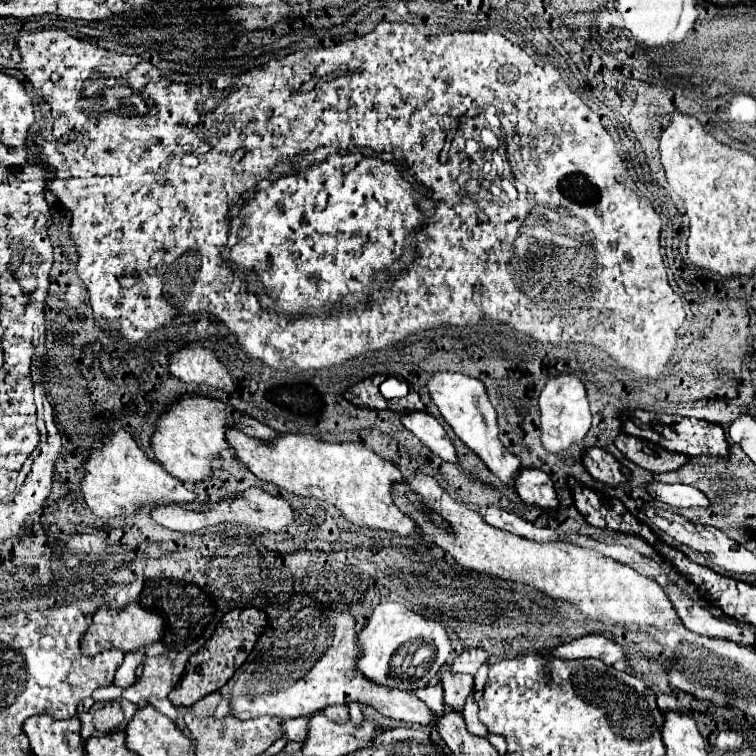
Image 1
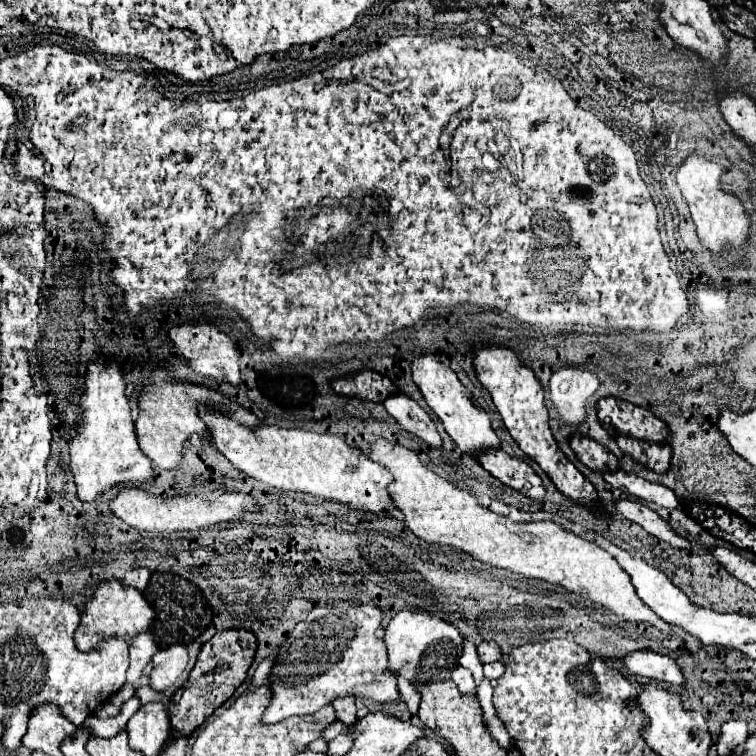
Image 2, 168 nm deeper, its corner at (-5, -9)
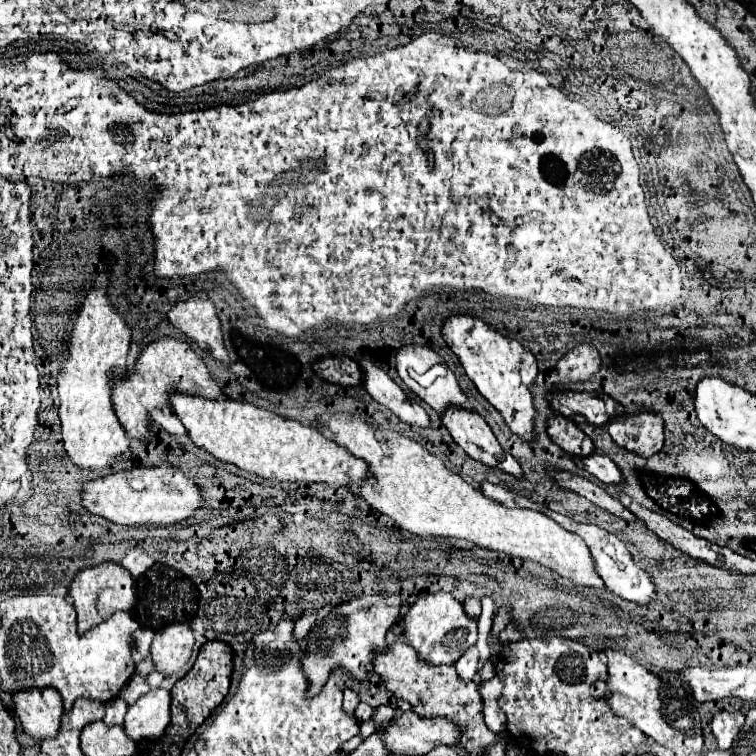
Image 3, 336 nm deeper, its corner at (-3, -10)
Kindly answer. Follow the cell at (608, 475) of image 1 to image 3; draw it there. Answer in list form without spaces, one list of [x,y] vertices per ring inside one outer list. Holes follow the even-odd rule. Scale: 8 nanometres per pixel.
[[[563,415],[549,419],[547,433],[553,439],[553,443],[557,443],[565,453],[577,455],[577,457],[581,453],[581,443],[587,437],[571,419],[567,419]]]

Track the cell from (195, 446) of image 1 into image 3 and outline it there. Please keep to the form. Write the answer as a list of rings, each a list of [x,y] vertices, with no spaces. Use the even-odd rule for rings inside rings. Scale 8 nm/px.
[[[163,337],[147,345],[147,349],[141,353],[141,357],[135,363],[133,375],[125,377],[123,381],[117,381],[117,387],[113,391],[113,405],[129,439],[139,439],[141,443],[151,441],[153,429],[151,429],[149,413],[155,409],[171,407],[169,403],[171,391],[181,391],[183,395],[197,395],[207,399],[225,397],[223,391],[211,379],[203,359],[185,341]]]

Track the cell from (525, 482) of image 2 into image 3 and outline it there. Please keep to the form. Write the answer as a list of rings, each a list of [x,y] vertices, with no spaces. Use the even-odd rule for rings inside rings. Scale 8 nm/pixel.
[[[451,407],[441,419],[449,429],[451,437],[455,439],[455,443],[471,459],[481,461],[487,467],[497,467],[517,479],[523,477],[519,461],[501,449],[491,427],[485,423],[485,419],[479,413]]]

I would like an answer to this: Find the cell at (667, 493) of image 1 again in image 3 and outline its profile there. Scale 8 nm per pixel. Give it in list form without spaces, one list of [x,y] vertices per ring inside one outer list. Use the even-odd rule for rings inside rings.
[[[589,455],[589,459],[577,459],[573,457],[573,461],[579,465],[581,461],[581,467],[585,471],[589,471],[593,477],[597,477],[601,483],[613,483],[613,485],[619,485],[625,481],[621,469],[609,459],[609,457],[603,457],[603,455]]]

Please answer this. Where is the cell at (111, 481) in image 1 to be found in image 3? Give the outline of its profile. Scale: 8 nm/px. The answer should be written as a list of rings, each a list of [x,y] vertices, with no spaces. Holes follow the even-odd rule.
[[[101,273],[95,281],[93,291],[89,291],[73,327],[69,361],[57,377],[63,445],[73,465],[87,471],[109,469],[115,459],[133,461],[129,439],[115,415],[111,401],[115,383],[119,379],[125,379],[125,359],[131,343],[131,329],[105,299],[107,279],[109,277]]]

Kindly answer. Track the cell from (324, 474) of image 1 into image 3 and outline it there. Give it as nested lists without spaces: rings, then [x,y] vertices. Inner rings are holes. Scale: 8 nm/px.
[[[169,393],[169,399],[175,415],[183,421],[191,441],[197,447],[263,479],[325,483],[335,487],[349,487],[357,483],[361,487],[371,475],[363,459],[349,455],[345,447],[327,439],[317,427],[283,419],[277,413],[235,399],[211,401],[205,397],[187,397],[181,393]]]

